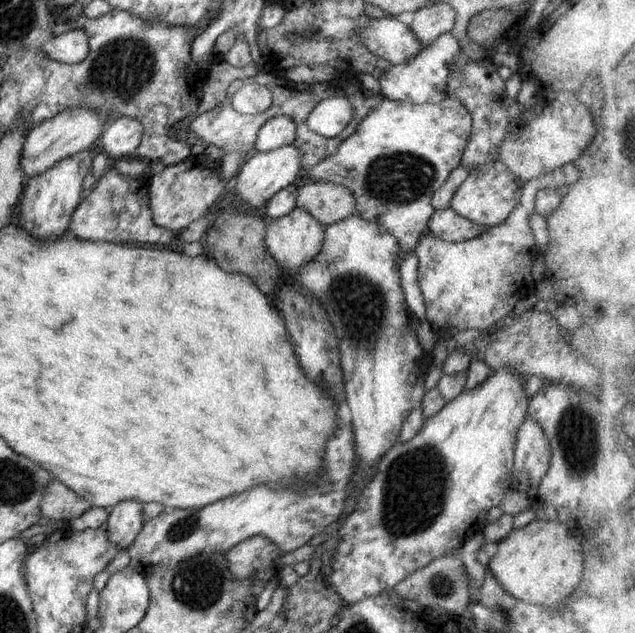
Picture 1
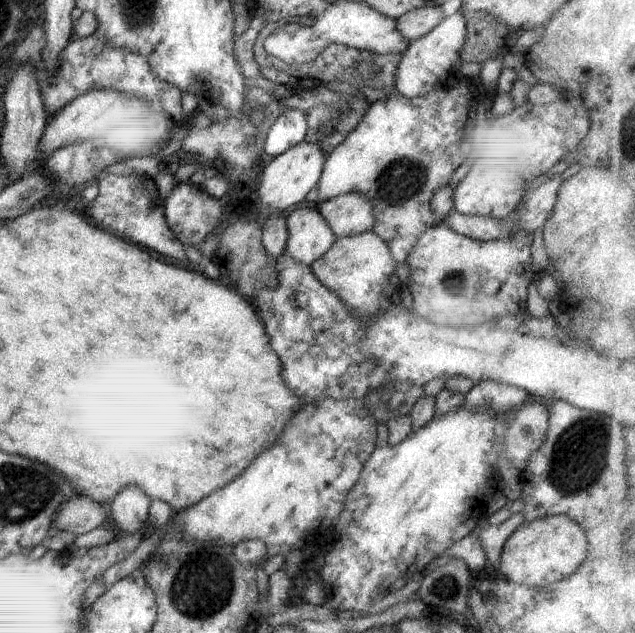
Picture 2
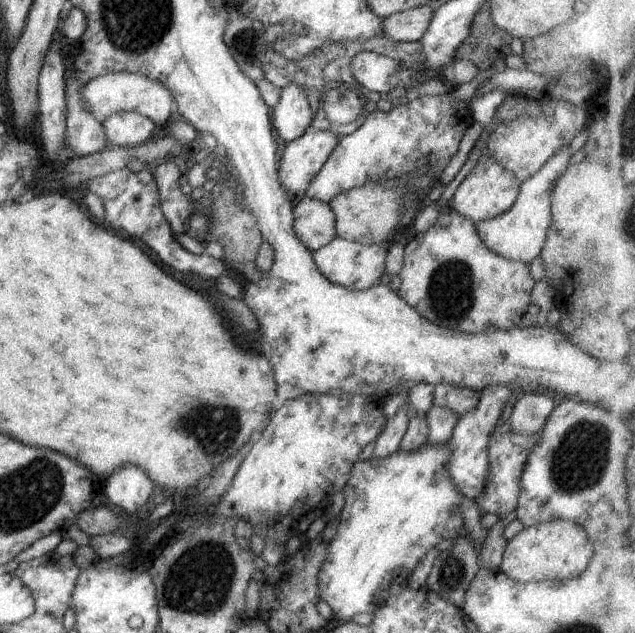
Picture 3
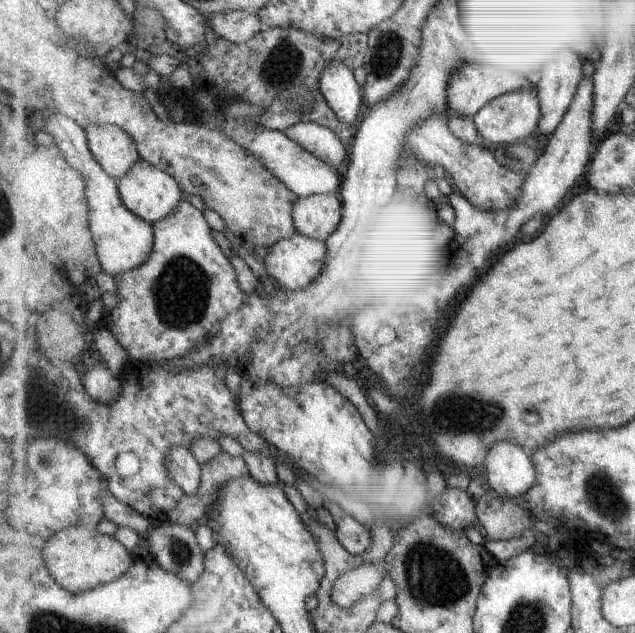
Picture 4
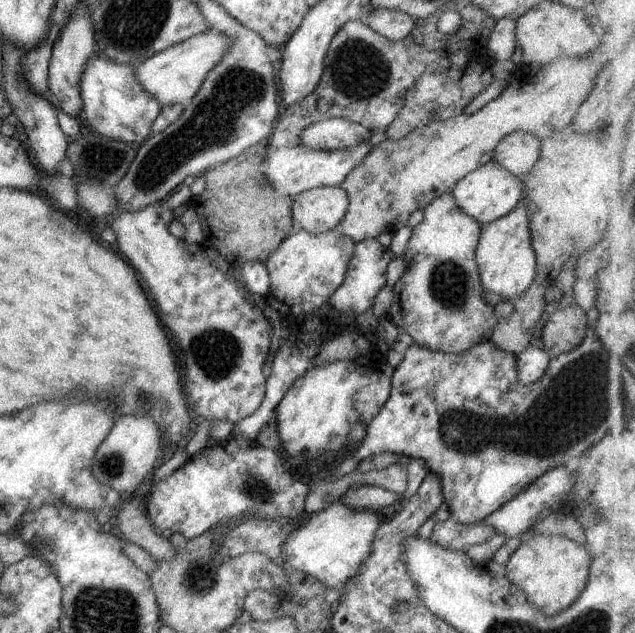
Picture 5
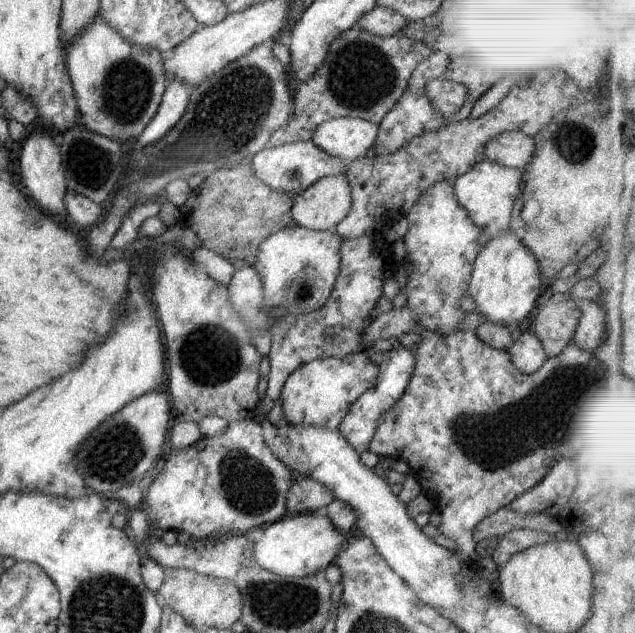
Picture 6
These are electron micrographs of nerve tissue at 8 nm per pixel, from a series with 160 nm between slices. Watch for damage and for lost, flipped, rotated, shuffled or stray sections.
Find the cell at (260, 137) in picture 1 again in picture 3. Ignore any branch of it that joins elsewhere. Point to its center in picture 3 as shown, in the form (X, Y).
(292, 116)

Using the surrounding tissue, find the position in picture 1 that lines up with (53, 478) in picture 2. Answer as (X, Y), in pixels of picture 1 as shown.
(59, 471)

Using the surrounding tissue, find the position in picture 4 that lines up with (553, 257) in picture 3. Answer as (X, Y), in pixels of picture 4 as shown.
(81, 257)

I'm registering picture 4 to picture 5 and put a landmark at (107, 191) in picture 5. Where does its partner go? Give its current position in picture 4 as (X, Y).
(527, 191)

